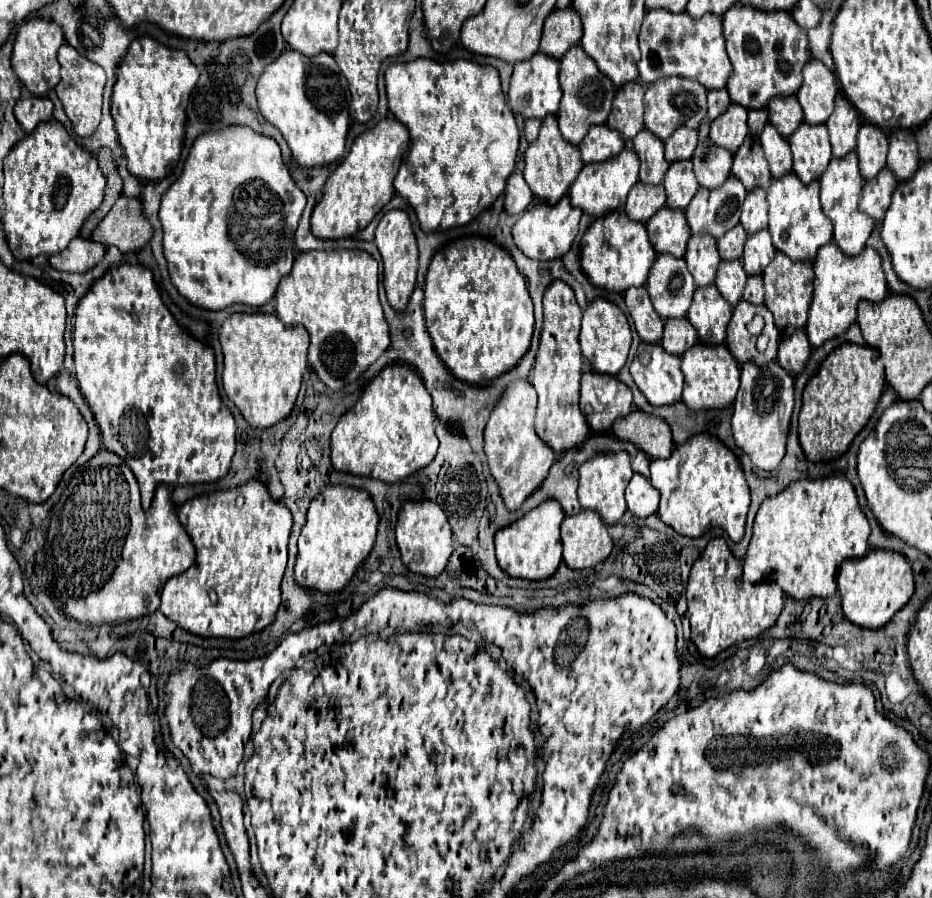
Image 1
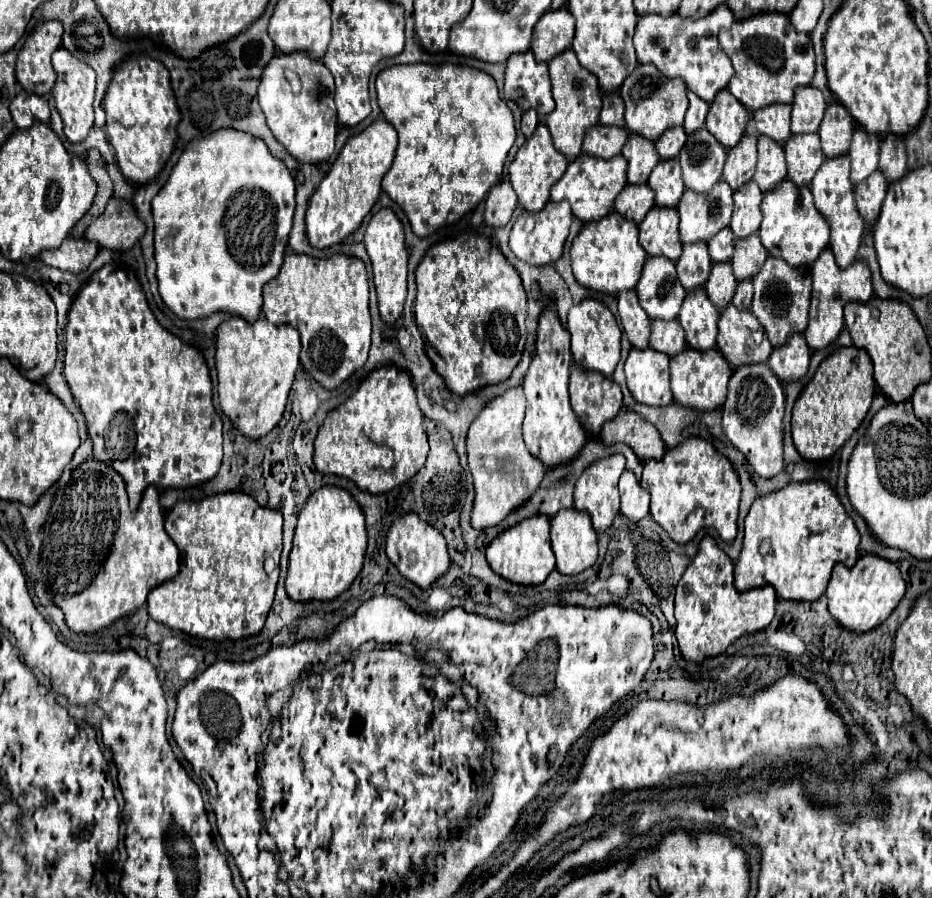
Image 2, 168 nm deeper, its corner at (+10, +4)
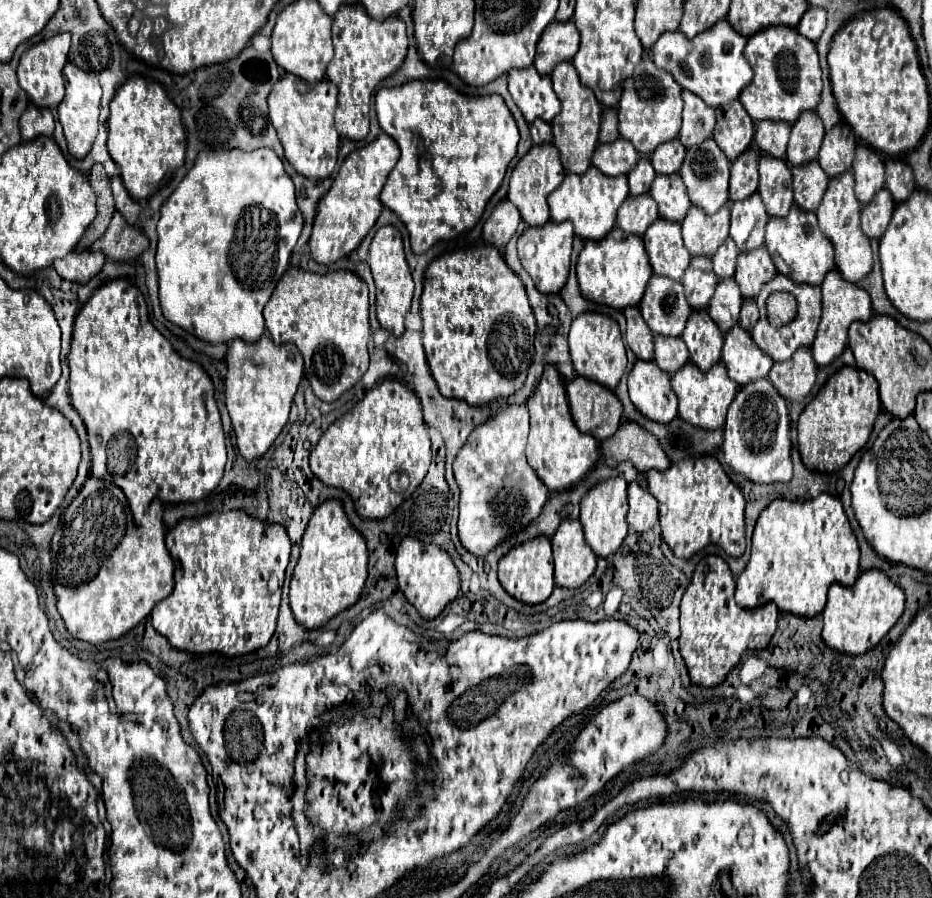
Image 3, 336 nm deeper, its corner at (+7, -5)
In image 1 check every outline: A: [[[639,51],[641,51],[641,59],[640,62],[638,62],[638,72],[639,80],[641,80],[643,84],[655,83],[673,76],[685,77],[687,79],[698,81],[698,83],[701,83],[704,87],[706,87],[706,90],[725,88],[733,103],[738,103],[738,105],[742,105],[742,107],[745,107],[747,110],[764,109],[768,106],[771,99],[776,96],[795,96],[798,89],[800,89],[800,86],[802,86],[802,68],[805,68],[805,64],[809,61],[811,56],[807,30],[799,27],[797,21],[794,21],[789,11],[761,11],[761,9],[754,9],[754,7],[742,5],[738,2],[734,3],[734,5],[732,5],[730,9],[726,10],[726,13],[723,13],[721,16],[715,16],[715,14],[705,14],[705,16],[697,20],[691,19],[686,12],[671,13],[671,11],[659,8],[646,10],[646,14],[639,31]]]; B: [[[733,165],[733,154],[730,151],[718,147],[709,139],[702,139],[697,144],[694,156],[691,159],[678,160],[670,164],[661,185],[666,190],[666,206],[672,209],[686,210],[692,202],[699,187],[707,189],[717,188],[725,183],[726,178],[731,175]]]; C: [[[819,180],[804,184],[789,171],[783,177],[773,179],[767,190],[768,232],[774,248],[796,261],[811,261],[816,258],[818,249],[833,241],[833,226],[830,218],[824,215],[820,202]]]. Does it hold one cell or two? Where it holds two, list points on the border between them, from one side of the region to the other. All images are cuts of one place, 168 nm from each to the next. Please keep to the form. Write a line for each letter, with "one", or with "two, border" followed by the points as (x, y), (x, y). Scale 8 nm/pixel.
A: two, border (721, 15), (724, 47), (731, 65), (731, 73), (725, 81), (725, 87)
B: two, border (691, 159), (693, 173), (701, 186)
C: one

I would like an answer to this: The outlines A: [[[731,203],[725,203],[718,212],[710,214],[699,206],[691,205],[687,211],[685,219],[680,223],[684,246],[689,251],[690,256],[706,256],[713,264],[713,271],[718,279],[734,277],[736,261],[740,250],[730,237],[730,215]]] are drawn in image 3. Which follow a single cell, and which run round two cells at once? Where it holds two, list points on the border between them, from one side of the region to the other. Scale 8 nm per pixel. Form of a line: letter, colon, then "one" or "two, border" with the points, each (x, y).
A: two, border (729, 237), (716, 249), (711, 258)

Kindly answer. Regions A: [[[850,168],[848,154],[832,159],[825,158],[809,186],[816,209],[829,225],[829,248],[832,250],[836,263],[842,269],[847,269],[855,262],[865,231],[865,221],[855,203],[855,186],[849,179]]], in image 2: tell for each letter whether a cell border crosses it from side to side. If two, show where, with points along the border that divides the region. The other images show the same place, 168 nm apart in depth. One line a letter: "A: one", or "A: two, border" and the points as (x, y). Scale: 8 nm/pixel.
A: one

